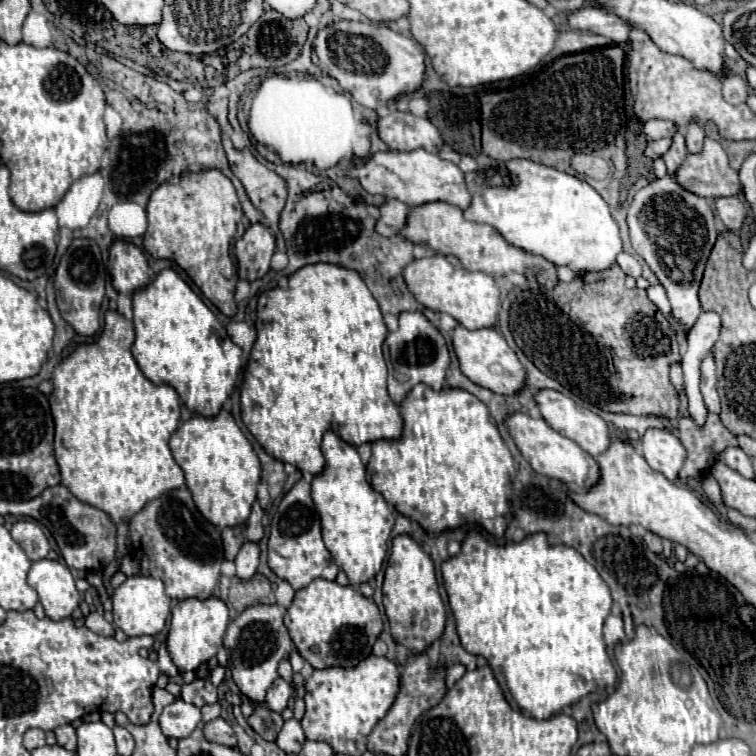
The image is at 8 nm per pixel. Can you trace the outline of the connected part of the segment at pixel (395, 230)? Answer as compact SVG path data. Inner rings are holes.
M388 200L384 206L380 206L382 216L376 224L378 234L382 236L400 236L402 228L406 226L408 214L410 214L410 206L400 202L400 200Z

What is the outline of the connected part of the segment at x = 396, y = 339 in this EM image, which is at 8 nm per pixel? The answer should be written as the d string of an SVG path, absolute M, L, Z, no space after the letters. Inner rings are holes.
M402 312L398 316L398 322L400 322L400 328L396 332L388 332L388 336L386 336L386 346L388 346L386 364L390 370L388 392L396 404L400 404L402 398L418 382L428 384L434 390L440 390L444 386L446 368L450 364L450 352L448 352L448 344L444 340L444 336L430 320L426 320L426 316L422 312ZM396 374L406 376L406 380L398 380Z

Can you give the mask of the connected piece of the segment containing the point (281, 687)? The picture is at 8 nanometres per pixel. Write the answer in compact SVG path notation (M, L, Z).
M278 676L274 680L274 684L270 686L270 690L268 690L266 704L268 704L268 708L274 708L274 712L282 712L288 704L290 696L292 696L292 686L284 678Z

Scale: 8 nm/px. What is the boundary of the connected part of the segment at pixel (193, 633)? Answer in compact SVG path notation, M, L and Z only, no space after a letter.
M210 596L204 600L186 598L186 600L180 600L172 608L172 624L170 624L170 632L168 632L168 650L170 650L170 656L180 672L194 670L194 668L198 668L198 664L208 662L212 656L216 656L218 646L222 644L222 638L226 634L228 620L230 620L228 606L218 596Z

